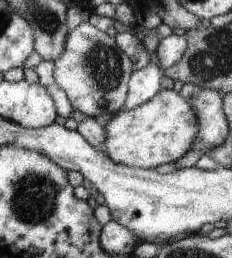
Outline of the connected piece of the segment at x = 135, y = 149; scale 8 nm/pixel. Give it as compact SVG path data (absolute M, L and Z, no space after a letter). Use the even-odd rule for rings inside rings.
M161 89L153 99L135 107L119 111L104 120L105 154L114 163L133 168L152 169L174 163L191 150L199 133L199 121L193 107L173 89Z

